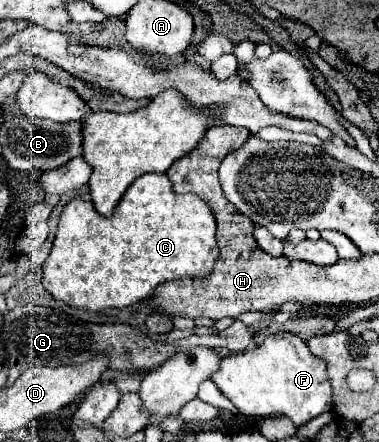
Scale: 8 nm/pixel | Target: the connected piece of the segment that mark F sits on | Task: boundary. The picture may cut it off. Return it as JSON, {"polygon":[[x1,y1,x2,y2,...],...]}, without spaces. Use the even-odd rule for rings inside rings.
{"polygon":[[290,332,272,334,264,340,264,344,260,344,252,350,234,352,234,354,222,358,220,368,210,376,210,380,246,416,258,416,258,418,288,416,296,426,302,426,304,422,308,422,308,420,316,418,318,414,324,414,332,408,332,386,326,380,324,362,320,362,320,358,310,354,306,342,302,342,296,334,290,334]]}

